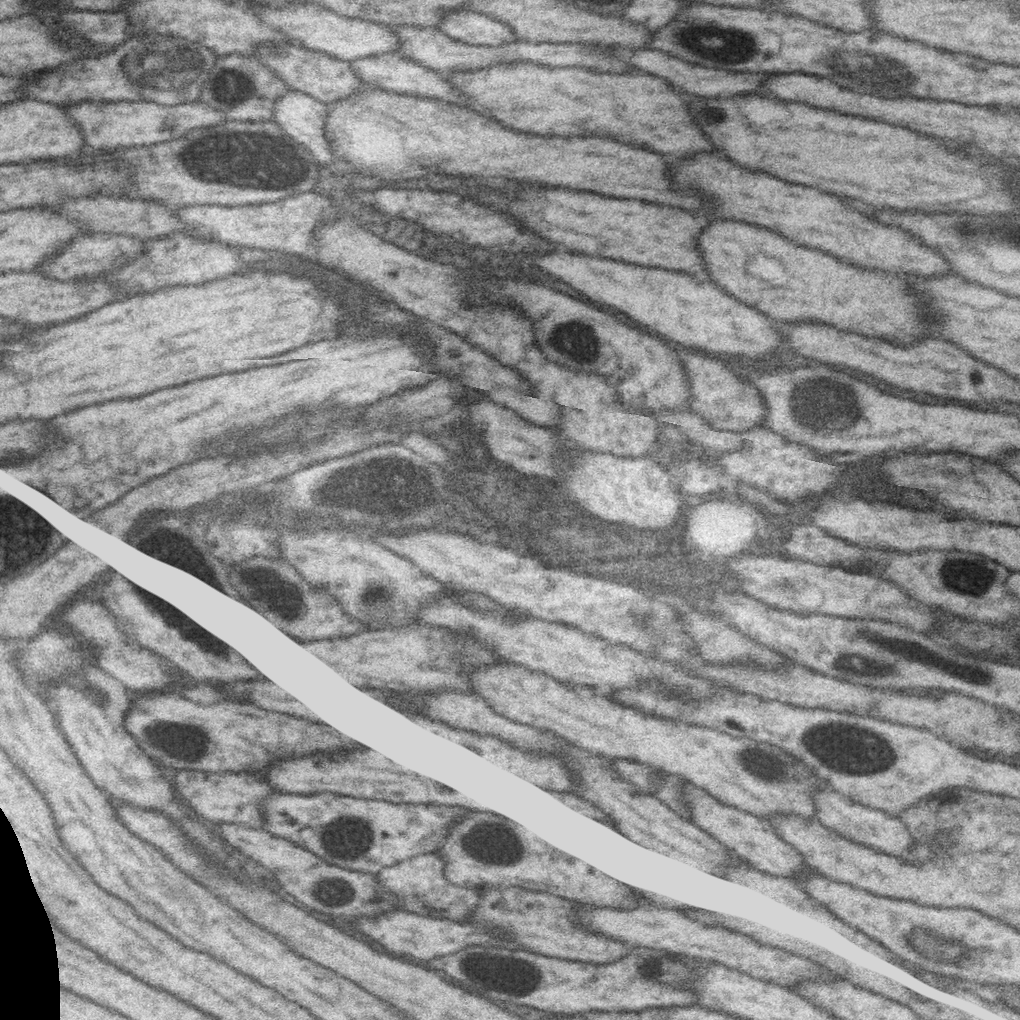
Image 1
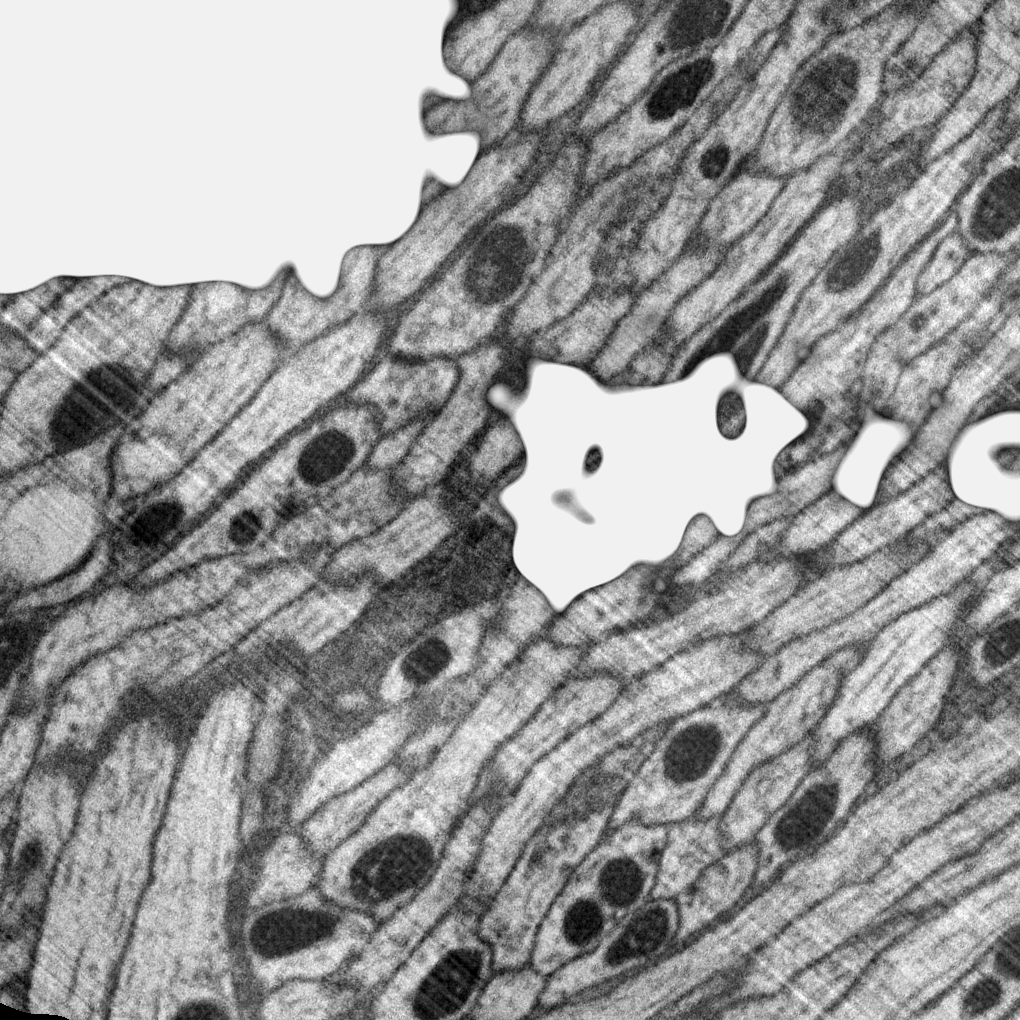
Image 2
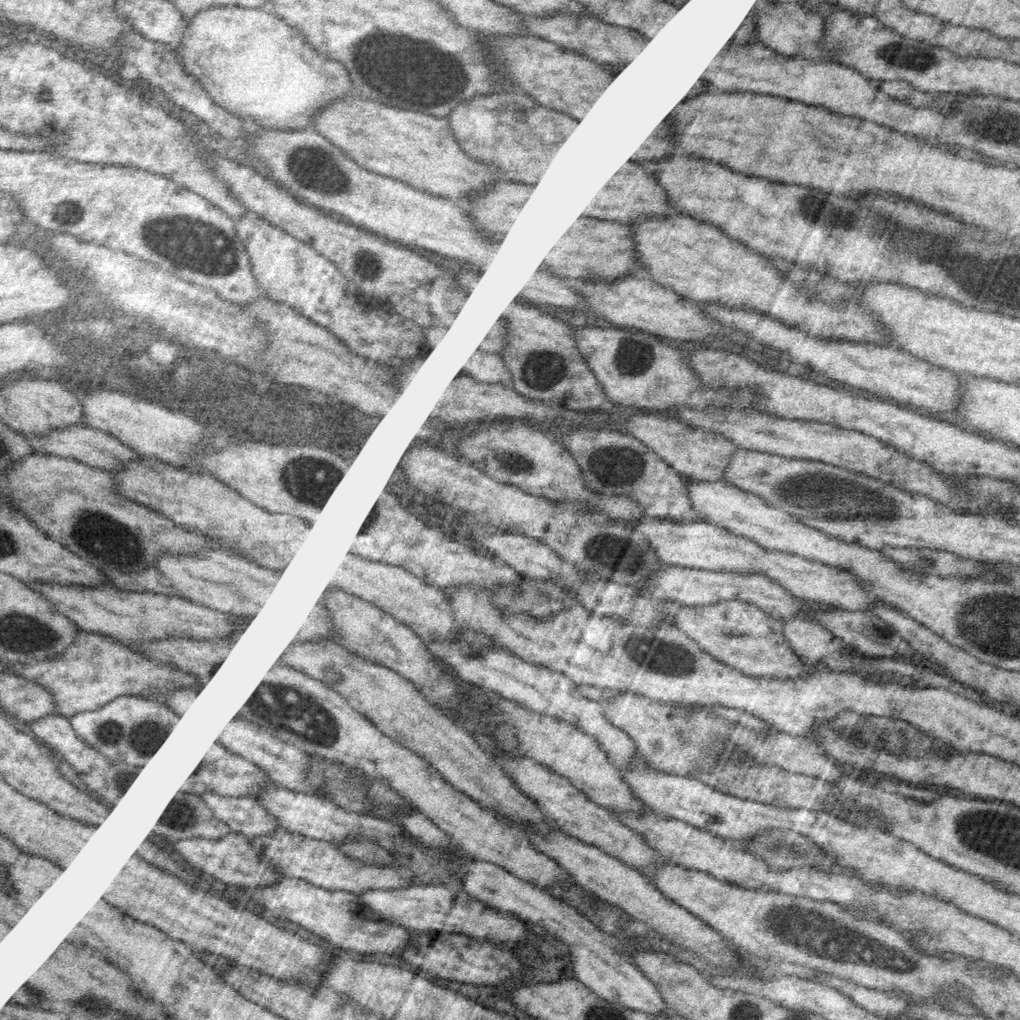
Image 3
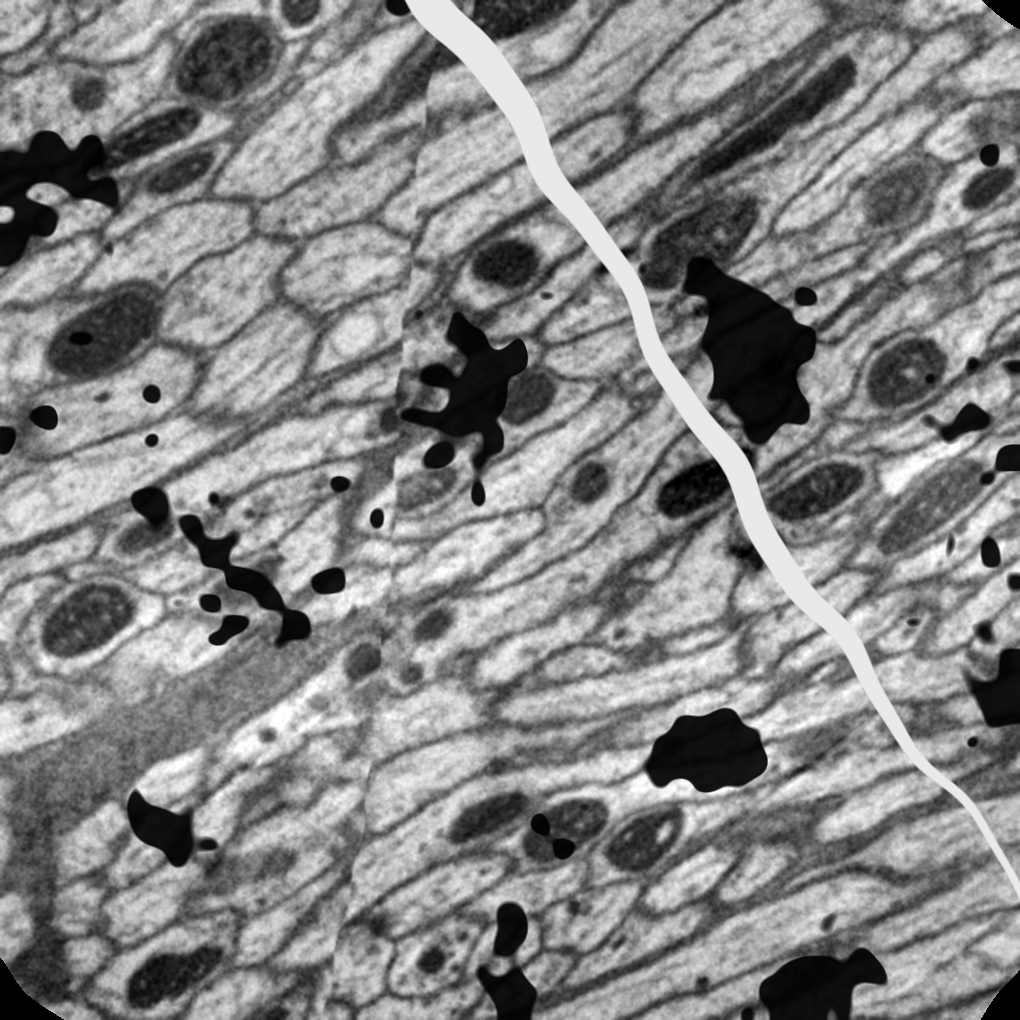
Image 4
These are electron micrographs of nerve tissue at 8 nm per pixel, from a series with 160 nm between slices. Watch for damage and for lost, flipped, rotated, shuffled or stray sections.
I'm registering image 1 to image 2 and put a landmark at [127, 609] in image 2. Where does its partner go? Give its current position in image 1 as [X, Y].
[336, 249]

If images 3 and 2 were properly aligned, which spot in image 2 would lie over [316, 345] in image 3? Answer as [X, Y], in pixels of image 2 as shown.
[297, 608]

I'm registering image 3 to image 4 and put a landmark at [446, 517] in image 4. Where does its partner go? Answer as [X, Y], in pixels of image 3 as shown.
[475, 481]

